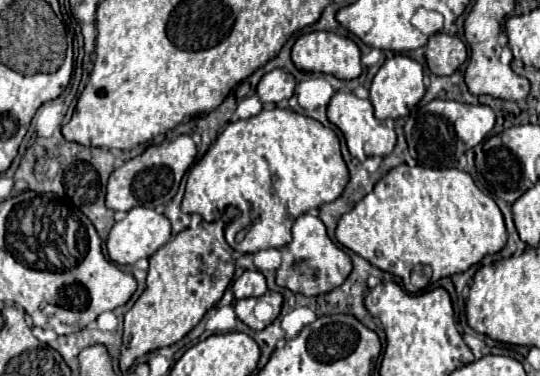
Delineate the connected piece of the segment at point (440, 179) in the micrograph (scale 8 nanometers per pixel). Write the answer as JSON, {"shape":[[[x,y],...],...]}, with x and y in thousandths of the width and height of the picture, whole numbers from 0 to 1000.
{"shape":[[[739,439],[724,449],[693,497],[687,513],[631,577],[620,614],[624,641],[680,689],[687,705],[702,710],[706,721],[735,731],[750,753],[750,769],[761,779],[772,774],[772,763],[757,742],[769,705],[794,705],[802,721],[798,747],[809,747],[865,721],[869,710],[883,705],[898,678],[928,668],[939,646],[939,614],[928,556],[920,551],[915,524],[894,513],[880,492],[876,471],[861,455],[850,455],[846,447]]]}

